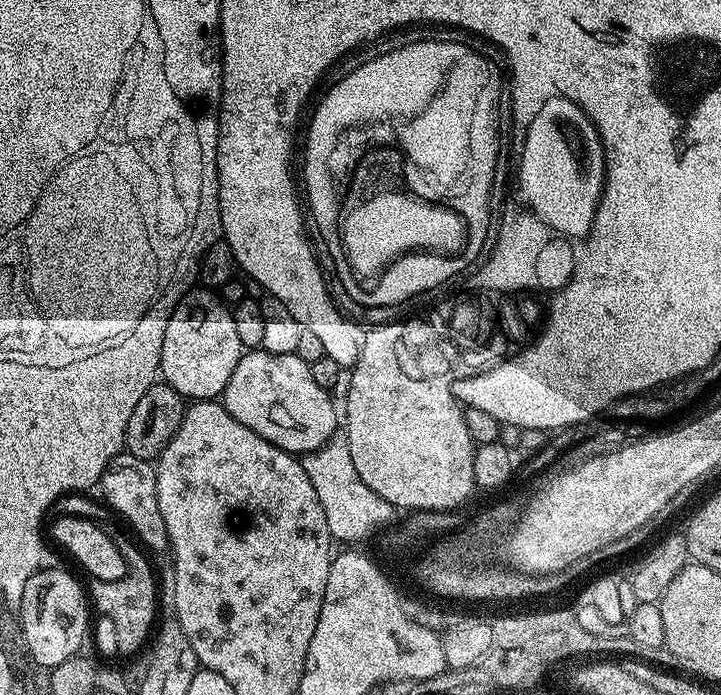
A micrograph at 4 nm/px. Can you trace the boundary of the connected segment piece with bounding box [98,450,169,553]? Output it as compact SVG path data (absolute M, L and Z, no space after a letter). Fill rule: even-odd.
M126 450L121 452L108 463L106 470L100 475L98 492L108 499L109 506L136 531L135 539L145 549L153 548L156 552L164 553L169 551L166 522L162 522L162 510L158 510L156 469L153 461L134 458Z

